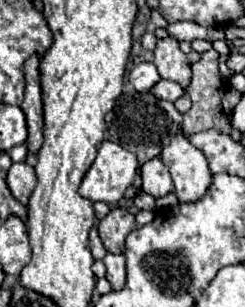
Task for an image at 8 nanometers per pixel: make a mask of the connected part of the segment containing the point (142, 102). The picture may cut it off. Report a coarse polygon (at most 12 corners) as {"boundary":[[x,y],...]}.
{"boundary":[[152,92],[122,94],[106,114],[112,140],[160,156],[182,114]]}

